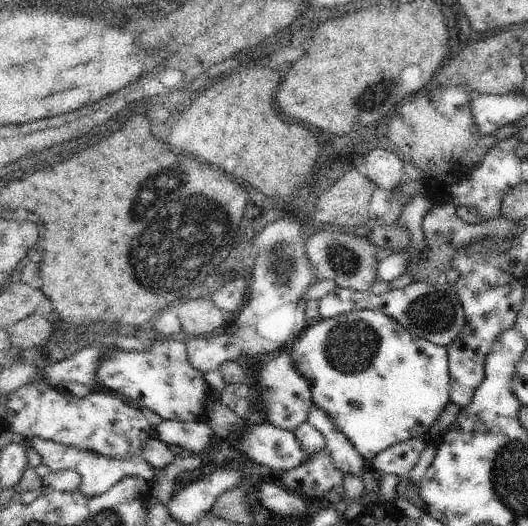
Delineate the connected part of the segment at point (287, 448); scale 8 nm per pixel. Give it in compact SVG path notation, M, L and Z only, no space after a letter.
M254 421L252 427L238 439L238 447L254 463L274 471L292 471L308 461L308 453L300 447L294 433Z

